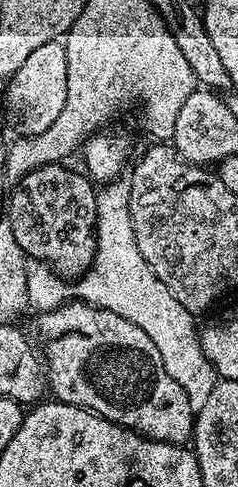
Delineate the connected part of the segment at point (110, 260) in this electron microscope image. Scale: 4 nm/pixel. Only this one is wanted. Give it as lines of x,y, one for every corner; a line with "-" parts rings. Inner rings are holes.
115,180
107,182
98,190
98,229
96,231
98,239
98,249
94,252
94,262
85,275
67,284
62,280
55,280
56,275
45,262
31,261
26,268
26,297
35,306
35,311
45,312
54,310
58,306
65,306
71,299
79,302
86,302
90,306
99,306
108,312
116,312
116,316
124,316
124,320
132,320
136,328
144,328
148,332
148,337
156,348
160,348
160,356
164,360
164,372
184,388
184,396
188,396
188,404
195,411
204,408
204,403
208,400
208,395
212,393
212,388
220,381
218,374
214,370
214,365
204,356
204,348
200,337
199,327
194,327
195,315
190,313
172,292
148,268
148,260
140,254
140,248
136,242
136,232
132,226
132,212
130,211
130,184
126,180

